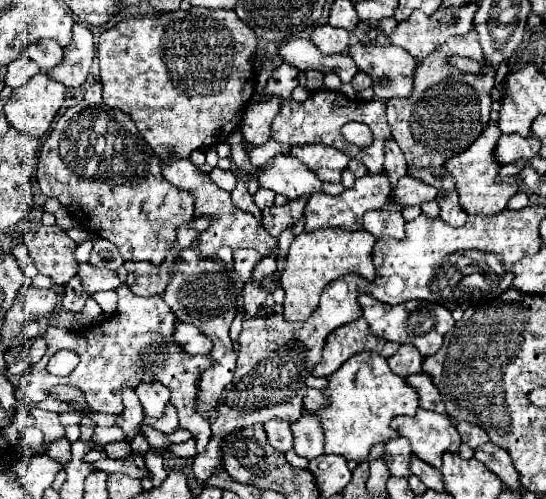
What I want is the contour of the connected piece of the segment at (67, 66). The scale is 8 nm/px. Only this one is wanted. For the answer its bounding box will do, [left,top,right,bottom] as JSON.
[45,23,93,87]

